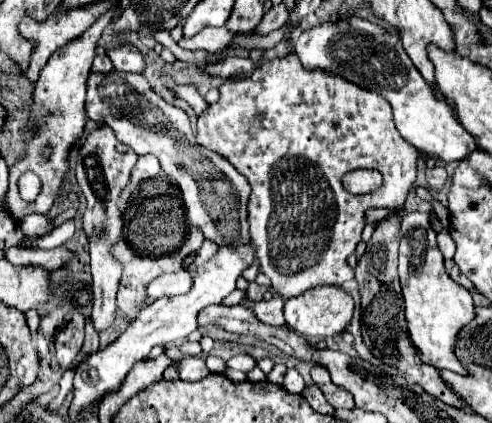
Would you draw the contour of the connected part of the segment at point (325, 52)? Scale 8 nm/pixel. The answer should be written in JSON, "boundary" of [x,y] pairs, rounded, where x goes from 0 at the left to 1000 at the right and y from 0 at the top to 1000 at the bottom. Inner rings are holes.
{"boundary":[[[713,43],[705,52],[652,57],[620,71],[604,95],[604,128],[624,161],[657,161],[701,180],[717,199],[770,217],[799,255],[803,298],[815,322],[852,359],[900,383],[937,383],[965,350],[965,326],[933,293],[921,255],[884,227],[835,137],[811,104],[811,85],[791,85],[766,57]]]}

